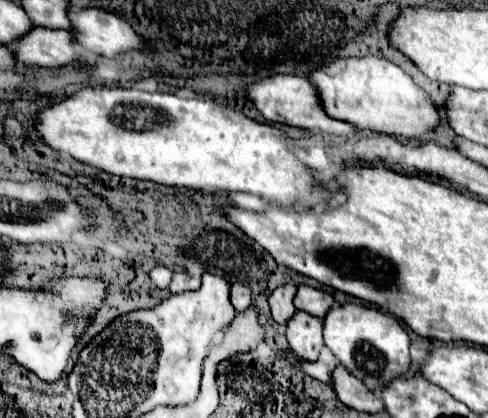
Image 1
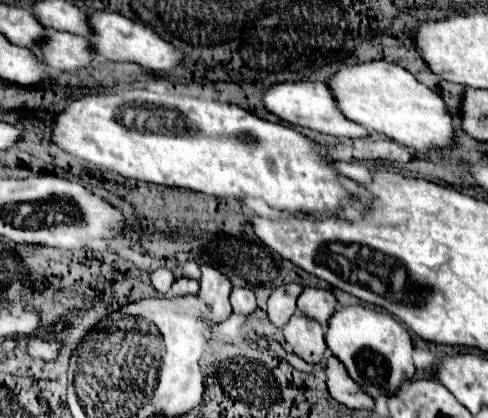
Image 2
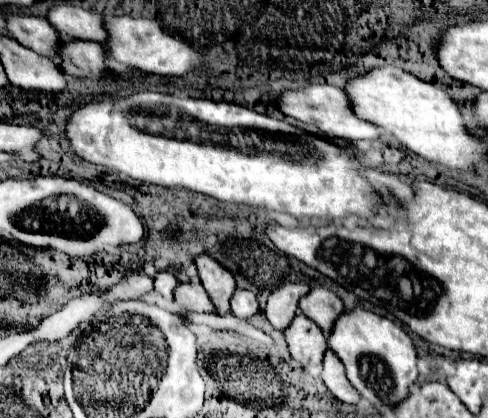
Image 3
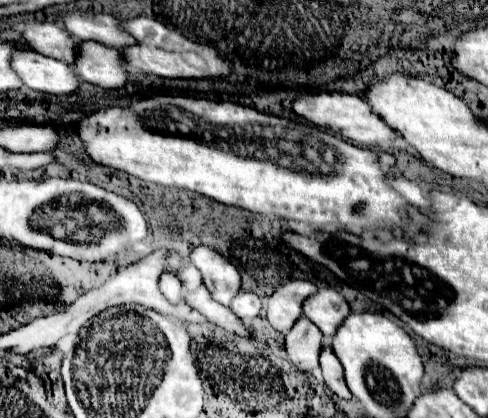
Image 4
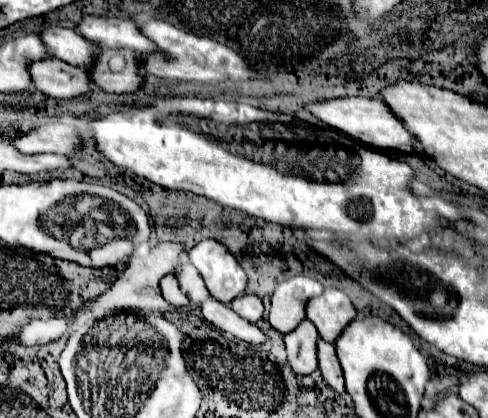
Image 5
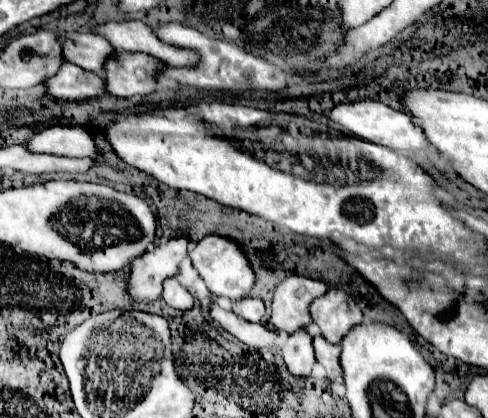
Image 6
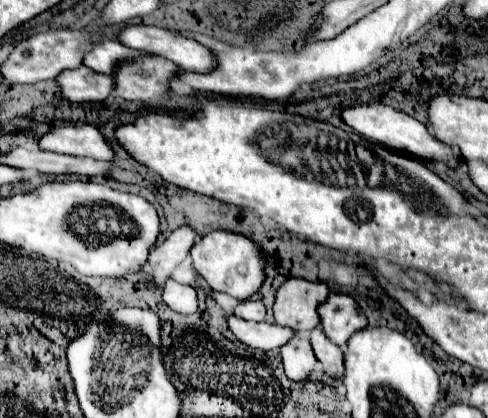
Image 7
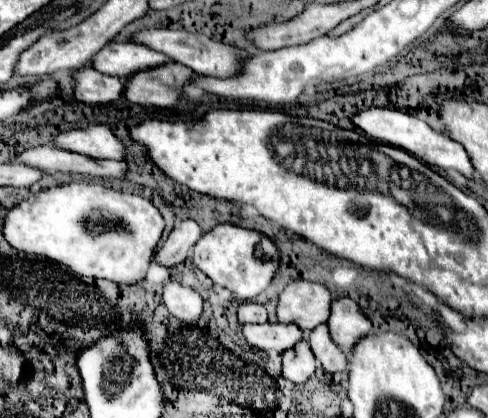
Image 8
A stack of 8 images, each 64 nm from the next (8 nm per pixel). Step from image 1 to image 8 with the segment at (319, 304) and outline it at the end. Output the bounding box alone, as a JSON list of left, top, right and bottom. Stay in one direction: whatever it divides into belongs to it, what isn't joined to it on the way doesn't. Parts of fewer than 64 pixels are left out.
[328,298,372,350]

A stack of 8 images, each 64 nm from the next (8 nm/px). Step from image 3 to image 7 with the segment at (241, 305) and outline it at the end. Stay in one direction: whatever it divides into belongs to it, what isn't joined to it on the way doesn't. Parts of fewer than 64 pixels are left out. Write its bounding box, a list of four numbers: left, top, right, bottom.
[234,300,266,322]

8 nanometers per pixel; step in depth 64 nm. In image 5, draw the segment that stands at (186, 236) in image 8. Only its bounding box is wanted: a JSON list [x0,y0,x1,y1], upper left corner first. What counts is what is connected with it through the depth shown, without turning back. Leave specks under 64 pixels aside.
[88,242,186,318]

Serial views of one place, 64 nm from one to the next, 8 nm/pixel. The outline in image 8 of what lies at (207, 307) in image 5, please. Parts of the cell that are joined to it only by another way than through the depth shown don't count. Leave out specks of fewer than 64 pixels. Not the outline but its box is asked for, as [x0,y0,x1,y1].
[242,322,302,354]

